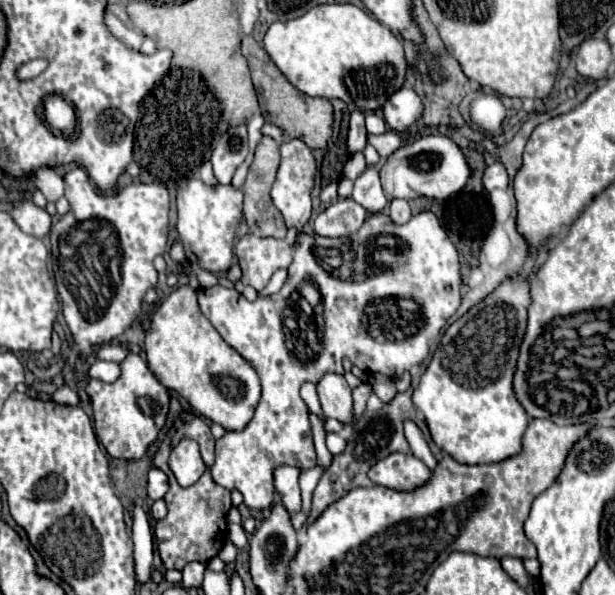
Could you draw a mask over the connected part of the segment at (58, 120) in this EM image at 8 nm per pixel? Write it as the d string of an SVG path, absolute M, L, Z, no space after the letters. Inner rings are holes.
M51 95L43 101L43 115L45 123L53 127L55 131L61 131L61 135L72 137L76 133L77 117L73 107L57 95Z

